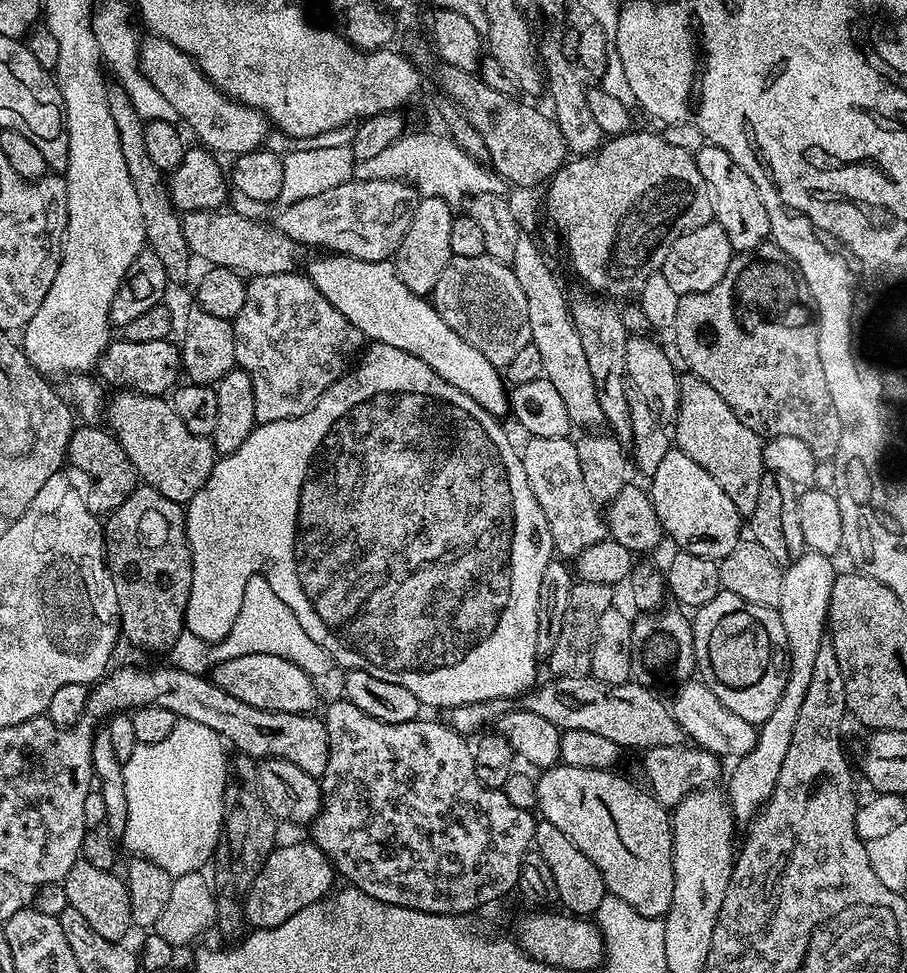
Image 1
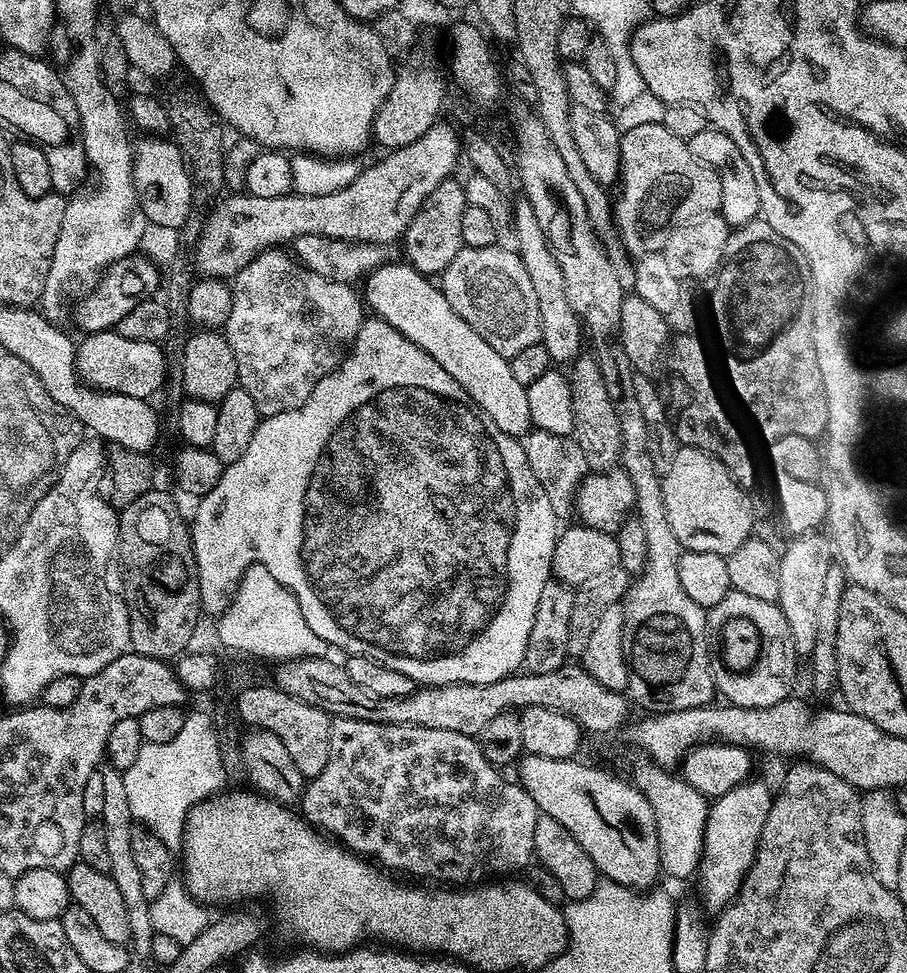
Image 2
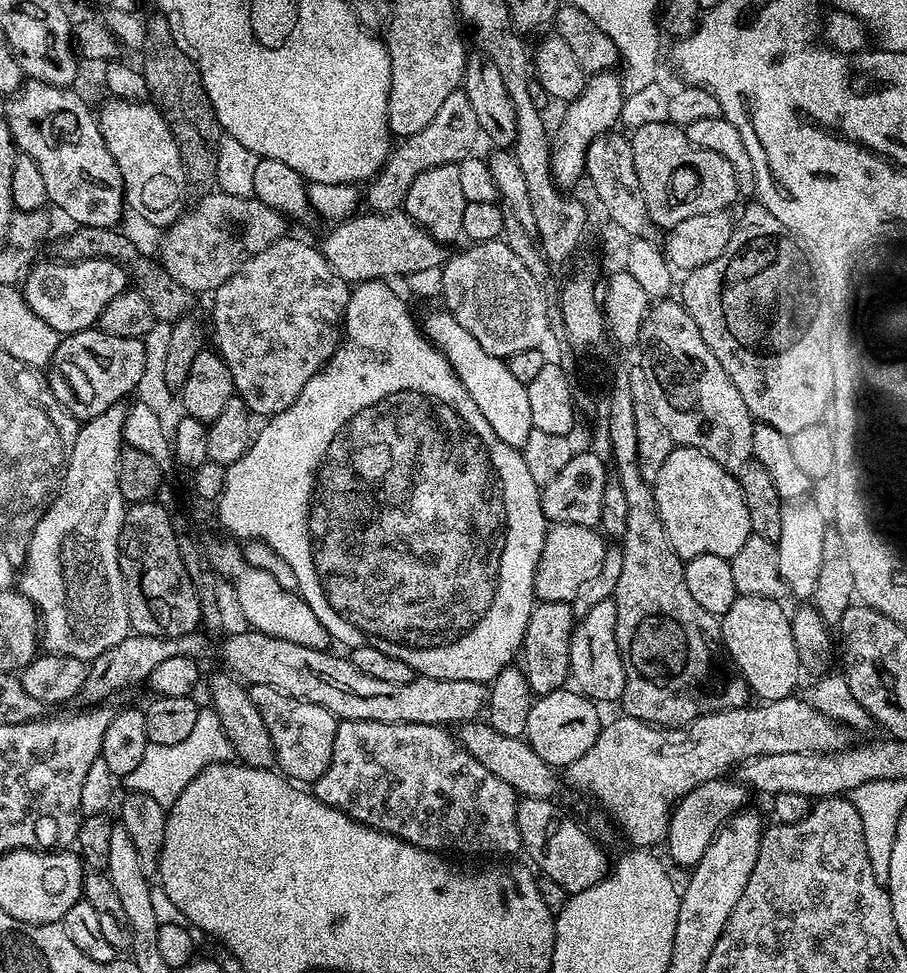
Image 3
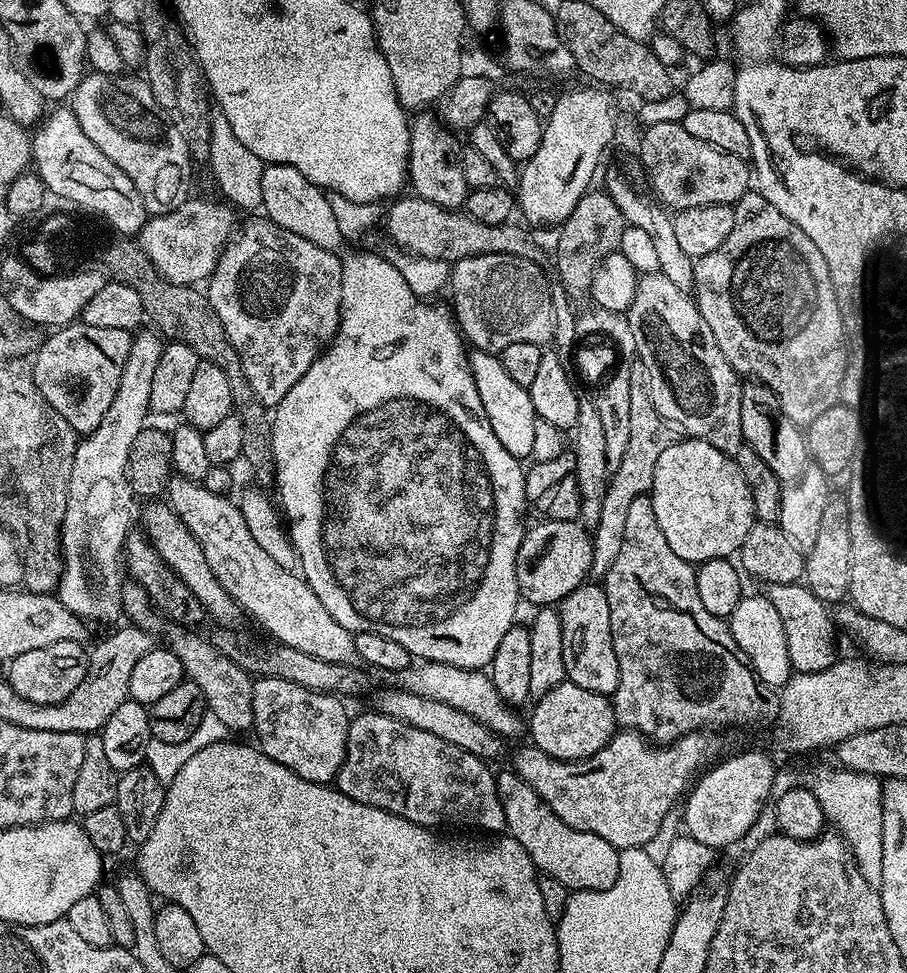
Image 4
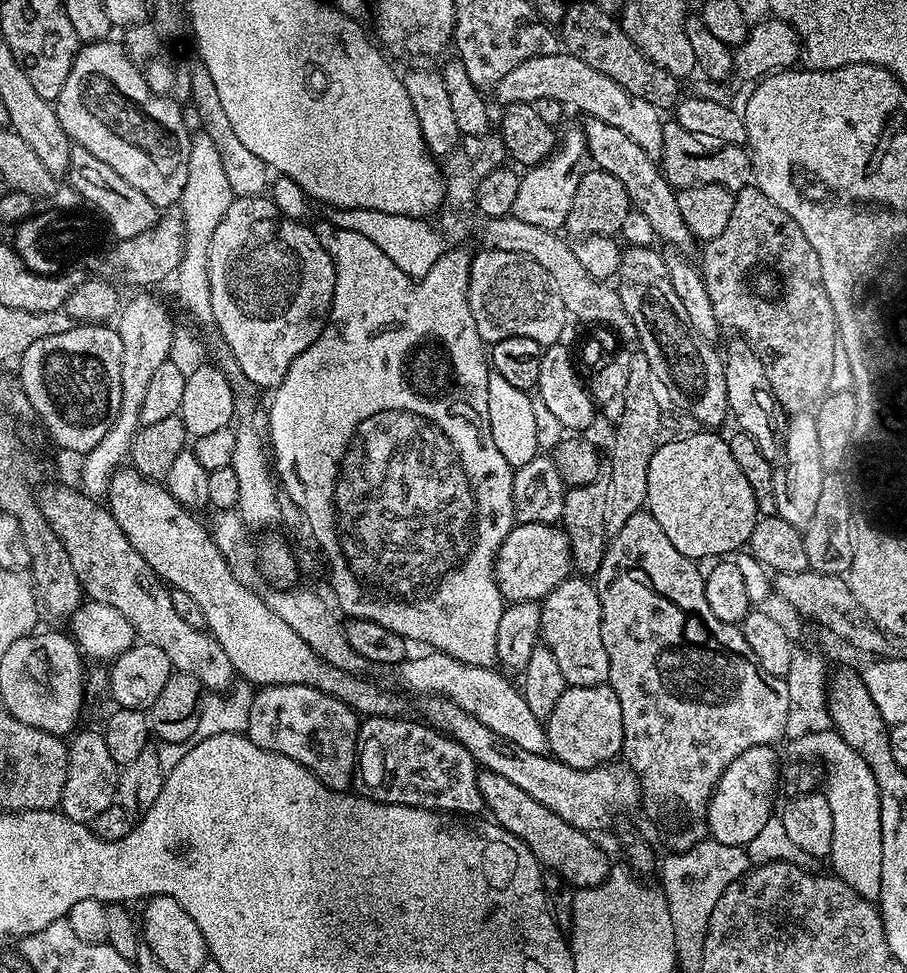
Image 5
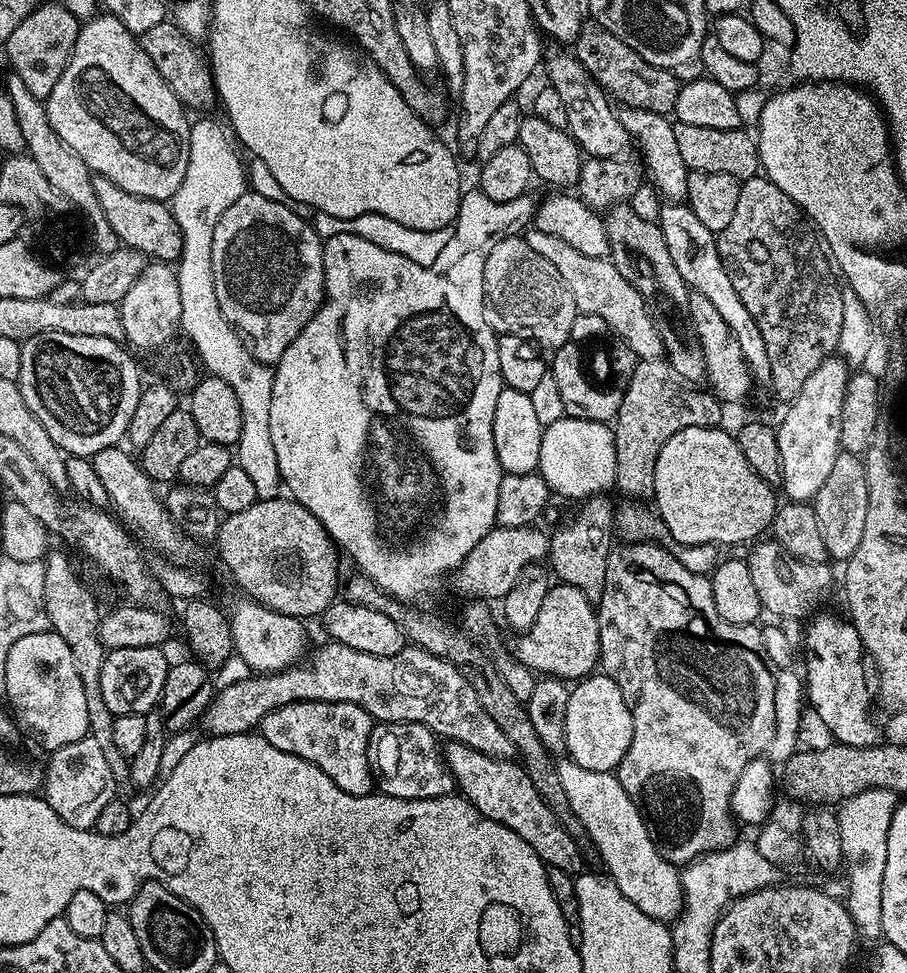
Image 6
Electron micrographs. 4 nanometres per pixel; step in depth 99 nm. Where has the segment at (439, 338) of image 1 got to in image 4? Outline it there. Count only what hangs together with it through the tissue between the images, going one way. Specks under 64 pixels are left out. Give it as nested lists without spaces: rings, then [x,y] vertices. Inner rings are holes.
[[[476,350],[469,355],[468,361],[478,386],[478,394],[482,398],[482,410],[486,410],[490,430],[494,430],[494,438],[498,438],[498,442],[502,442],[502,446],[506,446],[512,456],[531,457],[534,450],[534,422],[538,417],[528,390],[518,386],[518,382],[506,374],[506,366],[502,366],[499,355]]]

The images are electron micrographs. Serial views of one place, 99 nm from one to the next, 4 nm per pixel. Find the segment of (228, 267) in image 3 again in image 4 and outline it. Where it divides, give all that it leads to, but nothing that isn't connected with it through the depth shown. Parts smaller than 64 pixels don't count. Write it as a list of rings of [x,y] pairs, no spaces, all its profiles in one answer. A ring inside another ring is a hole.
[[[189,198],[173,212],[151,217],[144,223],[144,229],[138,234],[138,243],[158,275],[176,284],[196,286],[207,281],[218,266],[220,252],[233,239],[238,228],[237,209],[227,202],[219,202]]]

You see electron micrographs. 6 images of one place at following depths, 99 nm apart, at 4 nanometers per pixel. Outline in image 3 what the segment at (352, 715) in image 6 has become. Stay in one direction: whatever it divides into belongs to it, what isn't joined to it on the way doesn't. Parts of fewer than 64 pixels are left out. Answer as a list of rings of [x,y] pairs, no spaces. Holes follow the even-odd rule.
[[[253,684],[248,693],[254,706],[258,706],[258,714],[262,714],[262,722],[266,722],[266,730],[270,730],[270,742],[274,742],[279,771],[293,782],[315,782],[322,778],[330,766],[330,754],[334,754],[338,717],[322,706],[314,706],[314,702],[302,702],[282,694],[274,690],[274,686]]]

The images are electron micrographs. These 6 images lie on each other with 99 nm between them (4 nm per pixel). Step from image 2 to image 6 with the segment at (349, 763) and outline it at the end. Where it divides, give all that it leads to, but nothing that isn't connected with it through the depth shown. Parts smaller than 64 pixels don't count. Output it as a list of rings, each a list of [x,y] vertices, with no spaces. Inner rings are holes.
[[[377,723],[368,739],[368,761],[372,763],[375,783],[383,795],[407,800],[453,795],[452,771],[444,763],[441,741],[426,726]]]

